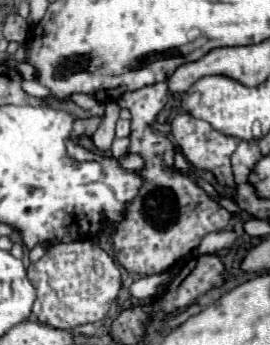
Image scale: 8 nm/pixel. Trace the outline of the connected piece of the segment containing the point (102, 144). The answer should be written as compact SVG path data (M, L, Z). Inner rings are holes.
M116 102L112 104L106 104L106 112L104 112L104 118L98 126L98 130L94 132L94 144L102 150L108 150L112 146L112 140L114 140L114 126L116 126L116 120L120 118L120 106Z

